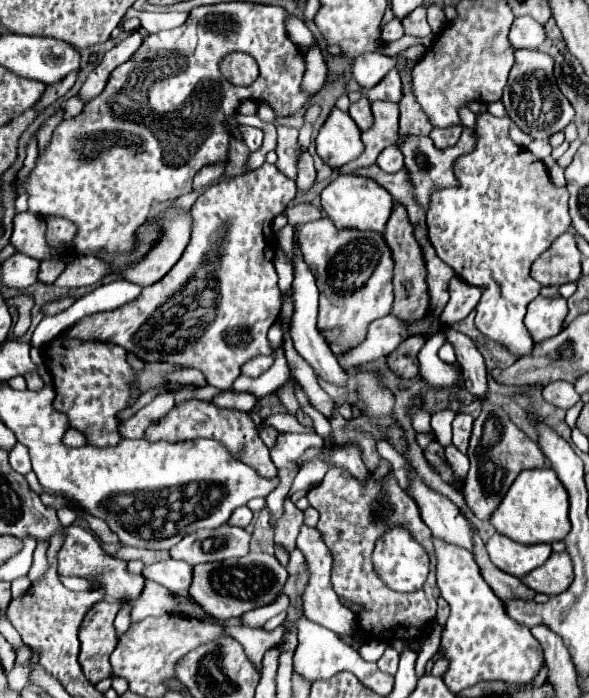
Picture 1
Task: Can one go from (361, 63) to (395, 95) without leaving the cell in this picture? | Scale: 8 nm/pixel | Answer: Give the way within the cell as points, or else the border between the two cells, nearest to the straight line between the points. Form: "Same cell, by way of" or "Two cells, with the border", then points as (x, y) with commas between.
Two cells, with the border (363, 90), (374, 88), (391, 70), (396, 69)

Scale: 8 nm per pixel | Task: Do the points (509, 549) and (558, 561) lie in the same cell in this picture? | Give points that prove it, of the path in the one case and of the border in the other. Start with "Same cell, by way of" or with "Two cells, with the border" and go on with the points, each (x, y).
Two cells, with the border (521, 579), (531, 570), (545, 565), (552, 551)

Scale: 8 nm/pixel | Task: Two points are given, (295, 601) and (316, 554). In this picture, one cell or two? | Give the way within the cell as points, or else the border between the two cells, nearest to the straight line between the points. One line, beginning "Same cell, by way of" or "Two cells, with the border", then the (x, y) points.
Two cells, with the border (296, 549), (299, 549), (301, 550), (301, 552), (304, 552), (307, 561), (307, 567), (310, 572), (308, 586), (305, 588), (303, 594), (304, 614)

